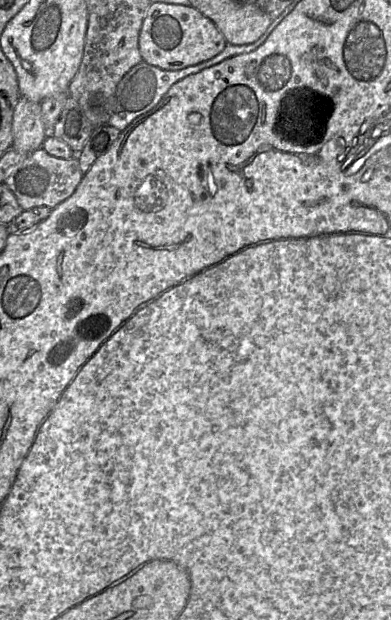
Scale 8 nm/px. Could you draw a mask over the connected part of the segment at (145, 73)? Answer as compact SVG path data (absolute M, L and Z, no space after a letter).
M274 19L271 21L270 25L268 26L264 34L254 43L248 45L227 44L225 49L214 58L199 63L197 65L186 67L182 70L177 71L163 70L142 61L141 63L134 66L118 83L116 88L114 111L108 121L108 125L115 127L122 132L136 118L154 108L164 97L164 95L169 91L172 85L174 85L176 82L186 78L187 76L199 73L206 68L219 64L220 62L228 58L254 51L265 42L269 34L274 30L274 28L277 25L278 25L277 19Z

